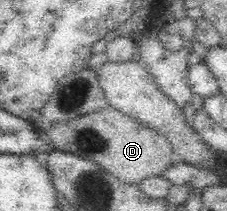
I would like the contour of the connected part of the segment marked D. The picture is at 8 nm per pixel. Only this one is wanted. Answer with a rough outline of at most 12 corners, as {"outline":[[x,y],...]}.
{"outline":[[109,105],[54,123],[54,148],[131,185],[176,159],[164,135]]}

